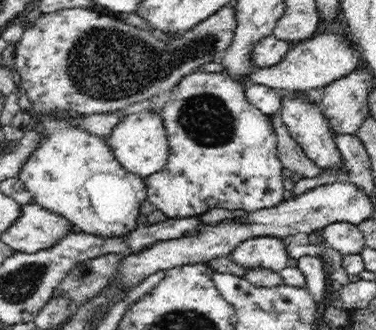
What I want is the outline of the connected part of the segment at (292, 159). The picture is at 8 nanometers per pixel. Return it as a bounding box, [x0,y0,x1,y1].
[269,114,322,178]

